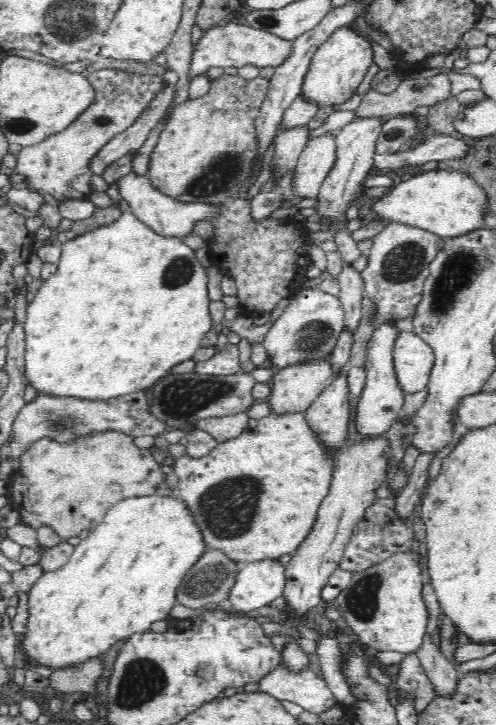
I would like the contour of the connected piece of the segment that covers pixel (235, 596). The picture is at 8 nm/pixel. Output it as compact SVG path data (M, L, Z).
M277 559L239 563L235 566L233 583L226 600L232 610L251 614L279 598L284 582L283 565Z

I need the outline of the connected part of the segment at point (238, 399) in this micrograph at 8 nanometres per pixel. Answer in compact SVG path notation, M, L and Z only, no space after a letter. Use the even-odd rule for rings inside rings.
M170 370L151 386L150 411L158 419L168 422L169 428L182 428L186 423L194 426L197 420L209 416L222 416L248 411L254 403L252 396L254 377L244 372L227 375L200 374L198 371L174 374Z

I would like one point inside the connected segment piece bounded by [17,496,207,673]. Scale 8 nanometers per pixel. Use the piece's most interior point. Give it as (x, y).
(122, 577)

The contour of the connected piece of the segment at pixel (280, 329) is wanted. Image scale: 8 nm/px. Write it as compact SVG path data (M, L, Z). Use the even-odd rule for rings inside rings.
M318 289L302 290L298 296L292 295L274 313L268 330L262 338L262 348L268 362L275 371L294 364L326 361L342 334L343 310L336 296Z

